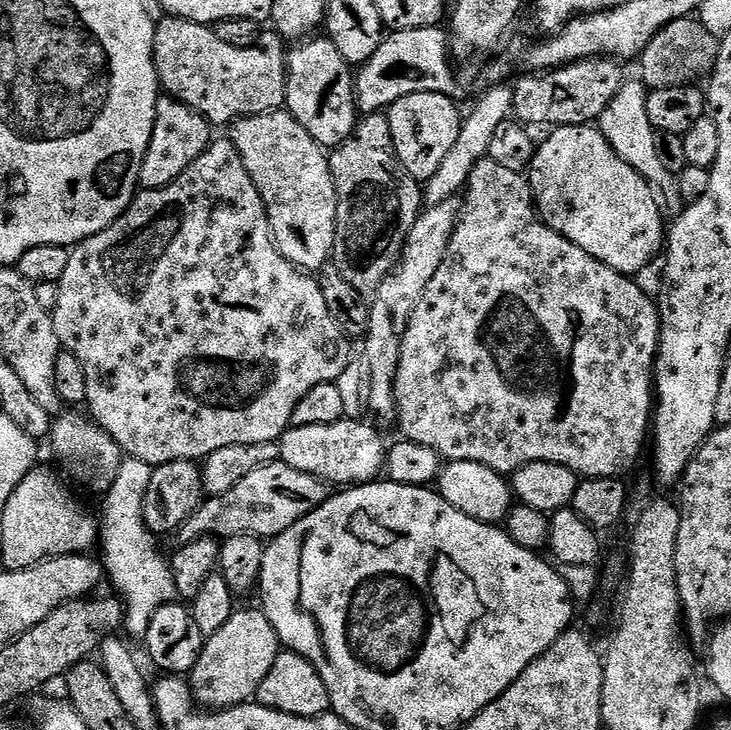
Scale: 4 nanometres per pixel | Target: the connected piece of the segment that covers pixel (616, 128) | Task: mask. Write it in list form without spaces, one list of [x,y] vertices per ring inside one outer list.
[[[639,78],[625,79],[618,94],[610,102],[610,106],[606,106],[606,110],[601,114],[598,127],[600,133],[610,142],[610,146],[614,146],[622,162],[634,166],[634,170],[638,170],[638,174],[647,178],[648,183],[659,189],[661,193],[668,192],[671,188],[673,191],[674,177],[668,173],[666,166],[662,166],[662,161],[658,159],[658,146],[654,143],[657,131],[650,126],[645,99],[644,81]]]

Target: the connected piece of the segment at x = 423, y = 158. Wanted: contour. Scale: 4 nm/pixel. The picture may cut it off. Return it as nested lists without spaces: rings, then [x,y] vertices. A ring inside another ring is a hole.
[[[423,92],[406,94],[386,109],[396,157],[414,179],[427,182],[432,175],[438,174],[438,168],[445,161],[450,148],[454,142],[458,142],[462,112],[456,109],[456,103],[451,96]]]

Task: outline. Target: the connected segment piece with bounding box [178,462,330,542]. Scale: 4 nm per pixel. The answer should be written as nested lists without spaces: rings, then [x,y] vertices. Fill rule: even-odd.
[[[283,462],[267,464],[254,470],[254,474],[248,474],[242,482],[238,482],[238,486],[234,486],[234,490],[226,490],[226,494],[221,496],[207,497],[200,509],[179,529],[178,536],[184,542],[200,536],[275,538],[290,530],[290,526],[306,518],[315,508],[324,505],[329,495],[329,485],[318,477],[302,474],[302,470],[294,470]]]

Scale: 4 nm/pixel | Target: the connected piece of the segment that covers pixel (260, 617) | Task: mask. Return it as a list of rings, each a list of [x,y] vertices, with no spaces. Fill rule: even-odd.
[[[263,611],[233,612],[230,622],[204,641],[202,654],[190,673],[192,696],[208,710],[237,708],[239,704],[255,701],[258,686],[270,674],[270,666],[274,666],[274,658],[278,658],[281,650],[278,634]]]

